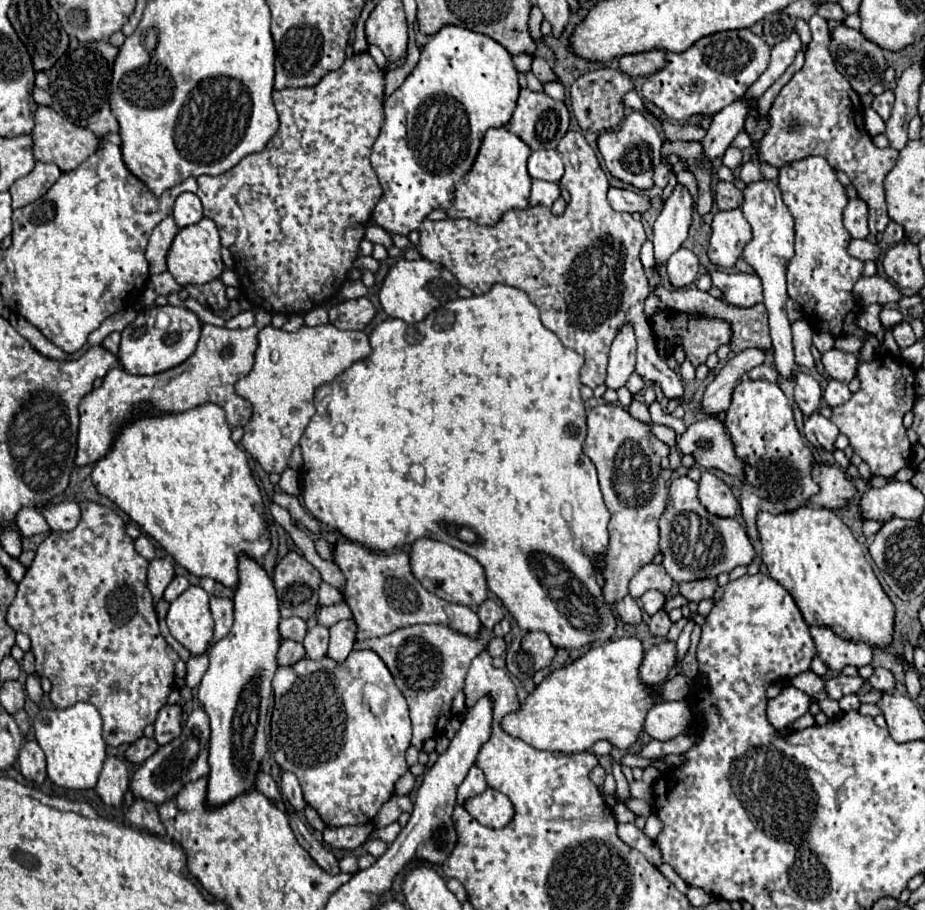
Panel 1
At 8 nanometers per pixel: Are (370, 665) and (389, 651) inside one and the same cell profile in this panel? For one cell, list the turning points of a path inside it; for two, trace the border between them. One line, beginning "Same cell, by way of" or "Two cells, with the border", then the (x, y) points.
Two cells, with the border (353, 650), (369, 649), (384, 661), (400, 693), (404, 695), (407, 701), (413, 727), (412, 733)

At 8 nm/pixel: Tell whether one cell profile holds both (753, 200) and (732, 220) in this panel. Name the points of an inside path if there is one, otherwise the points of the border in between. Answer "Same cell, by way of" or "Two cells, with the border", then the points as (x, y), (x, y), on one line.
Two cells, with the border (740, 208), (746, 221), (751, 225), (753, 233), (752, 240), (744, 247), (741, 258)

